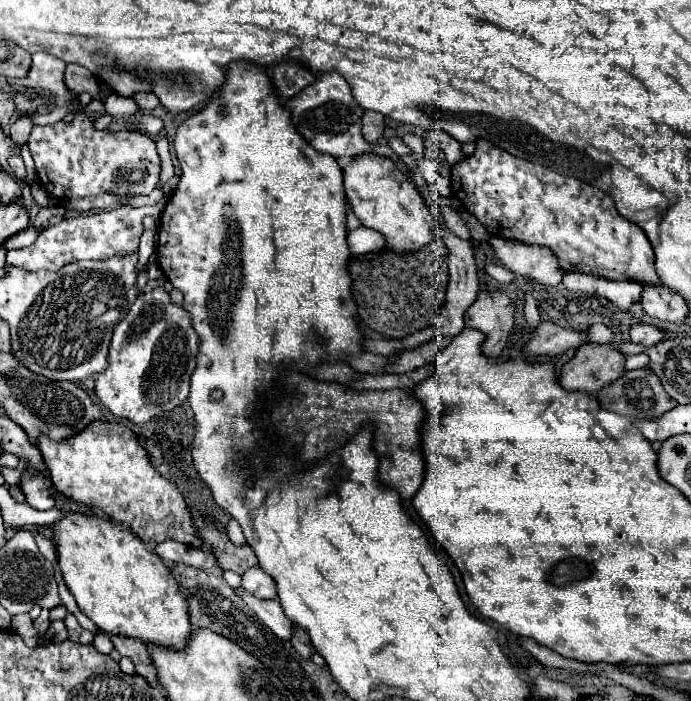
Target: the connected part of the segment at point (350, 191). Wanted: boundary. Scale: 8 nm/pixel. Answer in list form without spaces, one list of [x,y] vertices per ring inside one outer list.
[[[358,155],[344,169],[344,187],[346,197],[352,205],[352,211],[362,221],[364,227],[370,227],[384,235],[386,247],[396,253],[412,253],[414,247],[424,247],[434,235],[434,217],[418,195],[414,183],[402,175],[396,165],[380,155]]]

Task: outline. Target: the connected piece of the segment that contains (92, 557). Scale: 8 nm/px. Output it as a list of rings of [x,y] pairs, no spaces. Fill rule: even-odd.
[[[70,513],[54,525],[54,541],[58,549],[58,565],[62,577],[82,613],[92,619],[98,629],[110,635],[132,637],[140,639],[146,645],[160,645],[176,651],[182,651],[188,645],[192,635],[192,623],[184,593],[180,593],[176,579],[172,577],[170,569],[162,563],[162,559],[152,553],[128,527],[118,527],[114,521],[102,517]]]

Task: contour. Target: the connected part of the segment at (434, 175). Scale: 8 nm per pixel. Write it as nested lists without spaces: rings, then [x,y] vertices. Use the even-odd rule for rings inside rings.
[[[420,159],[418,161],[418,169],[420,169],[420,173],[424,175],[424,179],[426,179],[426,183],[434,183],[436,179],[438,179],[438,175],[440,175],[440,161],[436,161],[436,159]]]

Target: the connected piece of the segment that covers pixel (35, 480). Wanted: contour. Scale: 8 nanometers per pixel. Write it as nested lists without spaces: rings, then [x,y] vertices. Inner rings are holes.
[[[26,467],[26,479],[24,479],[24,483],[20,487],[22,487],[24,495],[26,495],[28,505],[32,505],[34,509],[48,511],[48,509],[56,507],[52,483],[46,481],[44,475],[34,473],[32,467]]]

